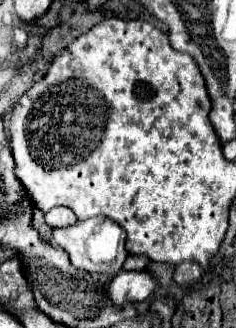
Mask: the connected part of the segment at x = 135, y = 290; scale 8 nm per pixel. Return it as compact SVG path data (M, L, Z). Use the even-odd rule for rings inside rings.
M119 271L115 279L107 285L109 299L123 307L125 303L141 303L147 299L155 287L157 279L149 271Z

